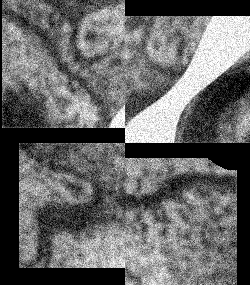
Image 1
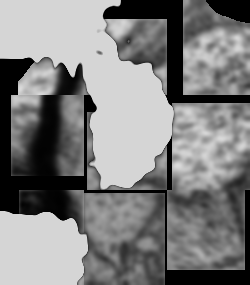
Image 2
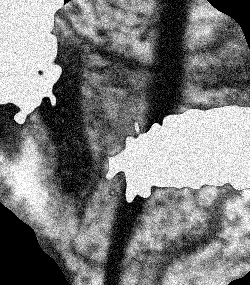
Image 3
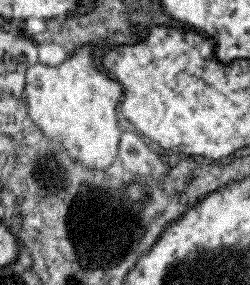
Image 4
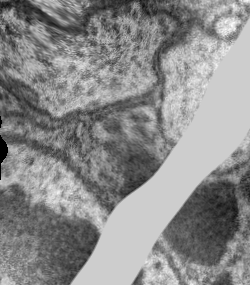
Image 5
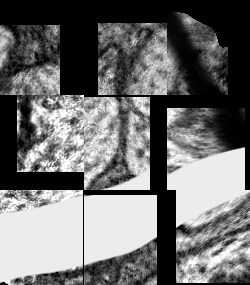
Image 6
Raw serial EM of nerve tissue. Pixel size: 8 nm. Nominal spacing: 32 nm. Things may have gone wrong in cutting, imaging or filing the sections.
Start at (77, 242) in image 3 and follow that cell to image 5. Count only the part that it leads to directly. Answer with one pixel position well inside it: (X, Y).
(201, 78)

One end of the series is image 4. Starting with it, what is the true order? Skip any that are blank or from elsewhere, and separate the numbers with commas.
4, 5, 2, 6, 1, 3

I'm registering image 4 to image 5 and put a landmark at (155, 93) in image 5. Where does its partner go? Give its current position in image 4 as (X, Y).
(122, 124)

